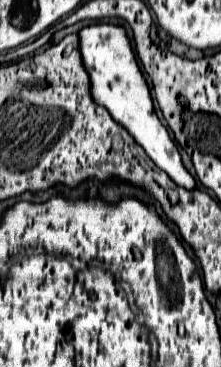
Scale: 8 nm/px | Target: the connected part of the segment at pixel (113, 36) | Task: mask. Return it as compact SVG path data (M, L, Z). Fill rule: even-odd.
M113 24L87 26L79 32L79 48L81 48L83 64L85 64L89 80L91 80L91 96L93 96L95 104L107 108L111 118L115 118L115 122L121 124L135 138L135 142L147 152L147 156L161 170L165 170L173 178L175 184L179 184L187 190L193 190L197 184L195 184L193 176L185 170L175 142L171 140L167 128L161 124L161 120L157 118L157 114L153 110L147 82L139 70L139 64L135 60L135 54L131 50L125 30L121 26L113 26Z

